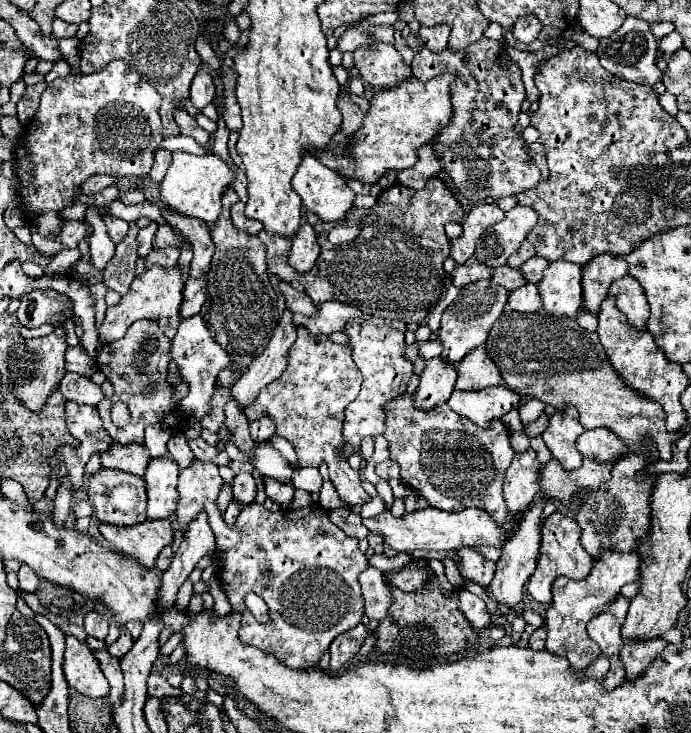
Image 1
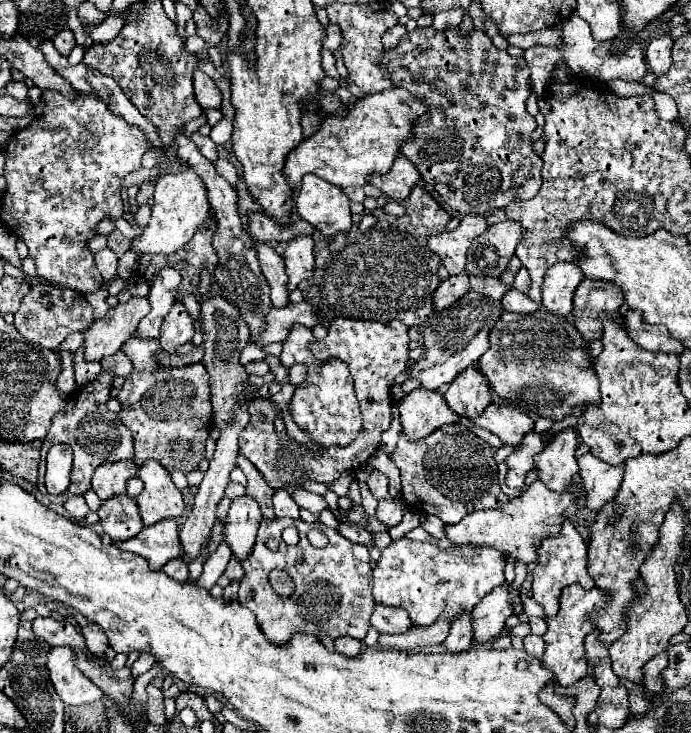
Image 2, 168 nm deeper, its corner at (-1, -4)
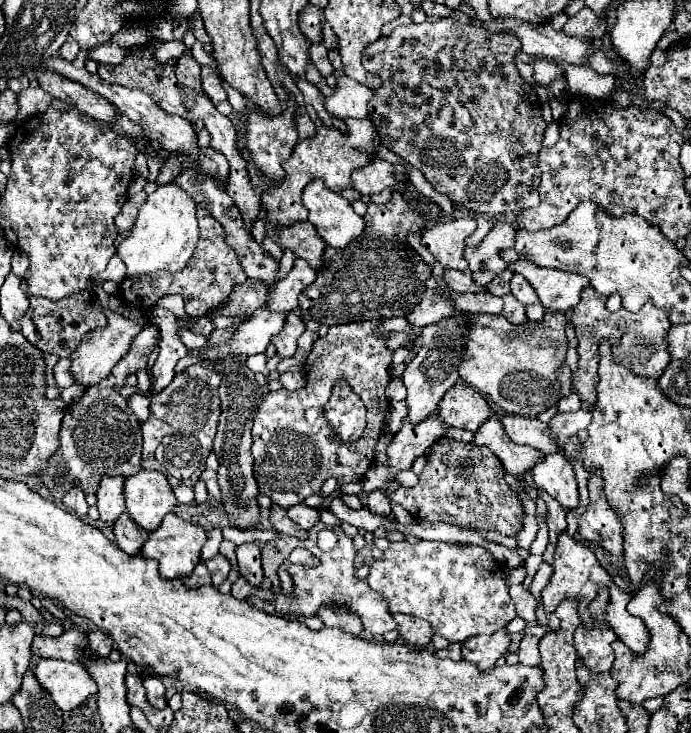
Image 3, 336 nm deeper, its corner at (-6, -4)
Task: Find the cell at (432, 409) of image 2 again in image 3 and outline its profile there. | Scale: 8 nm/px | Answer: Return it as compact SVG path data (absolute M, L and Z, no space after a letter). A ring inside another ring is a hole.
M437 413L423 419L417 425L411 423L409 417L405 417L403 427L399 429L399 433L393 435L393 441L387 447L391 473L395 475L403 469L409 469L417 457L421 457L437 439L445 435L445 431L447 425L443 425Z

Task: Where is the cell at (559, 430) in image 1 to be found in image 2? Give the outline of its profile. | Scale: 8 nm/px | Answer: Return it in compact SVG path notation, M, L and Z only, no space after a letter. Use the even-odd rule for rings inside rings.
M564 429L550 439L548 447L538 453L538 457L534 457L538 479L542 479L548 489L562 493L570 487L572 475L578 473L578 463L574 457L576 447L576 433L572 429Z

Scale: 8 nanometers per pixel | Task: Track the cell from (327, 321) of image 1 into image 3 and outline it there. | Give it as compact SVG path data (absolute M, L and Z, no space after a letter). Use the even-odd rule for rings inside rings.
M259 307L251 315L249 321L239 325L235 337L229 343L205 349L201 353L201 357L213 361L215 357L223 357L223 355L229 355L229 353L243 353L243 355L265 353L271 339L281 333L285 319L287 319L287 313L271 311L269 307Z

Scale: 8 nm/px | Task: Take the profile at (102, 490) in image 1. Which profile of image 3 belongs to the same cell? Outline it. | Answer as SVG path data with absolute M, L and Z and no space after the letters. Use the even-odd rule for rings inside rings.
M123 513L115 523L113 523L113 533L115 533L115 543L131 555L139 555L143 541L147 539L147 531L143 527L139 527L129 513Z

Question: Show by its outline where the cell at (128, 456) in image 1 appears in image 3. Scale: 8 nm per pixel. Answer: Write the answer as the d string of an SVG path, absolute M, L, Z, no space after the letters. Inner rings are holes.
M103 477L97 489L97 509L101 513L101 521L113 525L113 521L125 511L125 477Z

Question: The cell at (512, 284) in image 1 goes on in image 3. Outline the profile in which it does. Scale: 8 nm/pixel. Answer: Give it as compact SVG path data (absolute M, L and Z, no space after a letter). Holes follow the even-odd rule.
M447 269L445 271L445 281L451 285L453 291L457 293L485 293L487 287L483 285L477 285L471 277L471 271L465 269L465 271L457 271L457 269Z

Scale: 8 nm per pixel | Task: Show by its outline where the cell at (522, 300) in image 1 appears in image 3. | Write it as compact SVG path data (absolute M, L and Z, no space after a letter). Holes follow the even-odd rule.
M507 293L505 297L503 297L503 311L501 311L501 315L507 319L507 321L511 321L511 323L515 323L515 325L521 325L527 317L525 317L525 307L523 307L523 303L521 301L517 301L515 297L513 297L513 293Z

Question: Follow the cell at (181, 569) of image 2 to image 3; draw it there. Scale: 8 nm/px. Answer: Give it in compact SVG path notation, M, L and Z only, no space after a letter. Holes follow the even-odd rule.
M199 563L191 575L185 575L181 577L183 583L187 583L189 587L201 587L201 585L209 585L211 583L211 577L209 577L209 571L205 567L205 563Z

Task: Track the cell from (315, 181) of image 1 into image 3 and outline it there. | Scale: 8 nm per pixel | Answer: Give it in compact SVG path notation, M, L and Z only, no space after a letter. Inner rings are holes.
M315 179L303 189L303 205L309 209L309 223L315 225L321 239L331 247L347 247L347 243L359 237L365 229L365 221L353 211L351 203L343 199L339 193L331 191L321 179Z

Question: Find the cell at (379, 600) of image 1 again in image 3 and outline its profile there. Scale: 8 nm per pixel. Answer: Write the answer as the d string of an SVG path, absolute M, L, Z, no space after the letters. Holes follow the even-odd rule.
M395 613L393 615L395 623L397 623L397 631L401 635L401 639L411 645L411 647L427 647L431 637L433 637L433 629L431 625L427 625L427 621L419 619L419 617L411 617L411 615L403 615L403 613Z

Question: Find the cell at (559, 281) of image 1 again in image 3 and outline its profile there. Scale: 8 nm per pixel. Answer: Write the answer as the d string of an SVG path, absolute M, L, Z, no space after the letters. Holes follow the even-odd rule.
M527 261L511 263L509 269L513 273L521 273L537 291L539 301L549 311L567 313L579 303L579 293L589 285L587 277L579 273L567 273L559 269L545 269L531 265Z

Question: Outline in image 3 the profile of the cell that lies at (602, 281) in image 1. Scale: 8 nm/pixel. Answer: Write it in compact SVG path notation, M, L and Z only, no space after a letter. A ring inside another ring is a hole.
M585 287L581 291L581 301L573 309L573 315L571 315L571 321L575 325L575 335L579 341L577 343L579 371L573 375L573 389L581 395L583 401L587 401L591 405L597 401L597 393L595 393L595 387L597 387L597 351L599 351L601 339L609 339L609 343L613 345L615 361L631 367L631 371L635 371L639 375L659 379L663 369L671 361L671 355L667 351L667 341L665 341L665 333L671 327L671 323L667 321L665 313L661 309L649 301L639 310L639 313L627 311L623 307L619 313L607 313L605 301L607 301L607 297L595 293L591 287ZM641 312L644 314L641 315ZM637 325L639 325L639 329L633 329Z

